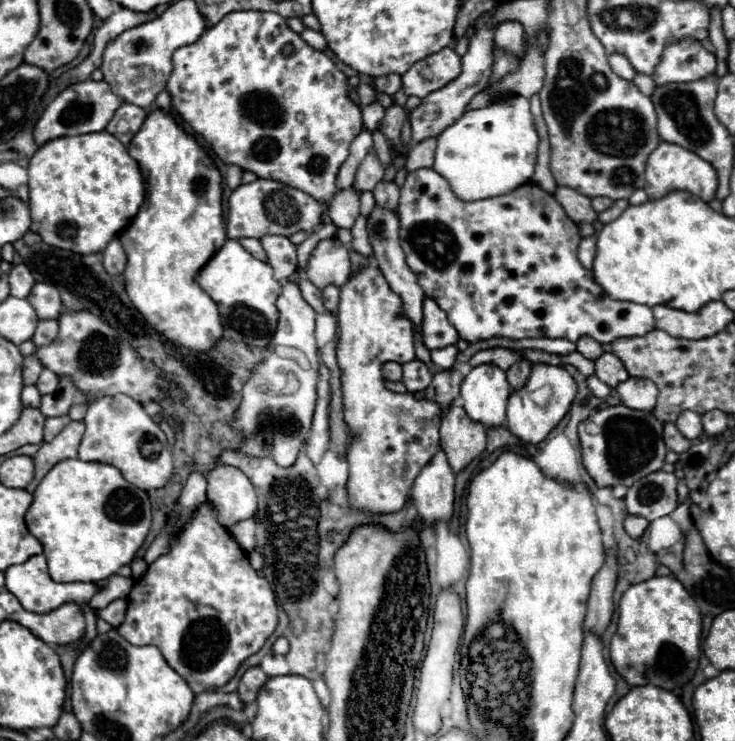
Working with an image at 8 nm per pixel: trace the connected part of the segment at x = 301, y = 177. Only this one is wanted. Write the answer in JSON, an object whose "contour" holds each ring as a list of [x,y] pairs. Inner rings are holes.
{"contour":[[[234,11],[234,13],[228,13],[218,25],[208,27],[196,43],[176,49],[176,53],[172,57],[172,65],[174,65],[174,69],[172,69],[172,75],[170,75],[168,85],[166,85],[166,89],[170,93],[170,99],[172,99],[172,111],[184,123],[188,123],[198,135],[202,135],[204,141],[210,143],[212,151],[218,155],[218,159],[222,163],[238,165],[244,171],[252,171],[260,179],[274,179],[274,181],[280,181],[284,185],[296,187],[296,189],[306,191],[308,195],[312,195],[314,199],[324,201],[324,203],[328,203],[334,197],[338,167],[346,161],[352,139],[364,129],[362,111],[350,99],[350,93],[348,93],[350,87],[348,87],[346,75],[322,51],[316,51],[316,49],[308,47],[308,43],[304,43],[302,37],[288,27],[288,23],[286,23],[286,19],[282,15],[278,15],[278,13],[262,13],[262,11]],[[288,43],[294,47],[294,53],[290,57],[284,57],[282,55],[282,47],[288,45]]]}

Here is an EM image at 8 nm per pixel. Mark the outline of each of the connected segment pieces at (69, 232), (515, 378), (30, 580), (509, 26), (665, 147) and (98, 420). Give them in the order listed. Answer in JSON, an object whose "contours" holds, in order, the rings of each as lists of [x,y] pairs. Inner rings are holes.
{"contours":[[[[108,131],[88,133],[80,137],[58,137],[44,143],[30,159],[28,177],[28,207],[32,211],[32,221],[38,235],[44,239],[44,243],[52,247],[80,255],[104,251],[104,247],[136,217],[144,201],[144,179],[138,163],[128,155],[128,149]]],[[[522,359],[522,361],[518,361],[516,365],[512,365],[512,367],[506,371],[506,377],[508,377],[508,383],[510,383],[512,391],[518,391],[520,387],[524,387],[524,383],[528,381],[530,369],[532,369],[532,363],[526,361],[526,359]]],[[[34,555],[22,565],[8,567],[6,569],[6,589],[18,597],[20,605],[26,611],[32,611],[32,613],[50,613],[68,601],[74,601],[78,605],[86,605],[98,593],[98,585],[94,585],[94,583],[56,583],[56,581],[52,581],[52,577],[48,575],[44,555]]],[[[504,21],[496,27],[496,47],[522,57],[524,55],[524,41],[522,41],[522,25],[516,21]]],[[[660,141],[660,145],[648,157],[644,191],[648,193],[650,199],[660,199],[670,191],[688,191],[692,195],[698,195],[706,203],[710,203],[714,199],[716,185],[718,185],[718,181],[716,181],[714,167],[708,161],[700,159],[696,153],[692,153],[692,151],[688,151],[688,149],[680,147],[680,145]]],[[[112,395],[112,397],[100,397],[92,403],[88,403],[88,413],[84,417],[84,437],[78,449],[78,459],[82,461],[100,461],[114,465],[122,471],[124,479],[132,483],[134,487],[140,487],[144,491],[160,489],[164,487],[172,477],[172,455],[168,449],[166,435],[162,429],[152,421],[152,417],[144,411],[142,403],[134,401],[128,395]],[[154,439],[156,445],[150,455],[142,453],[142,445],[146,441]]]]}

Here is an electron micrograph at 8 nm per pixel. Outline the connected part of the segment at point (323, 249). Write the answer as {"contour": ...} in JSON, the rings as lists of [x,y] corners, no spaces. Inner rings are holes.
{"contour":[[[336,237],[320,241],[310,255],[306,277],[318,289],[328,285],[342,287],[350,279],[350,259],[348,249]]]}

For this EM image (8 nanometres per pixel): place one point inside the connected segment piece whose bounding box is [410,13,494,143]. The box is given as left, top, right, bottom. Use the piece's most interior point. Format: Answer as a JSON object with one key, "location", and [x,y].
{"location":[439,110]}

